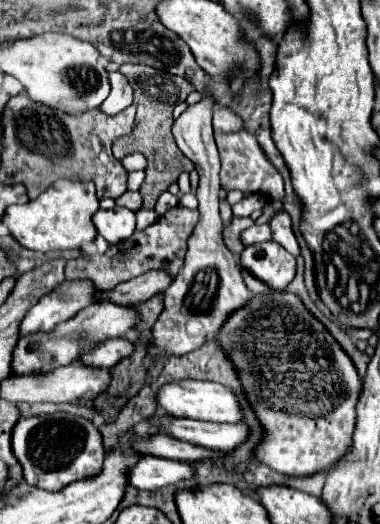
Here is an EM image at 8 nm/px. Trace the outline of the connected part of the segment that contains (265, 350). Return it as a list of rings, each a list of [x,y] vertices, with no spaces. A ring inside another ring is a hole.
[[[271,292],[267,296],[255,296],[247,308],[241,308],[233,312],[233,316],[229,316],[215,340],[219,340],[225,354],[235,364],[241,384],[247,392],[247,400],[261,400],[255,412],[265,428],[265,440],[257,448],[257,458],[263,464],[287,476],[305,476],[327,470],[335,460],[341,460],[341,456],[349,452],[353,424],[357,418],[355,406],[363,382],[347,354],[305,310],[295,294]],[[291,400],[293,404],[297,400],[297,406],[299,400],[309,400],[309,412],[325,412],[325,416],[301,416],[301,412],[297,412],[297,416],[277,416],[277,412],[287,410],[287,404],[291,404]]]

